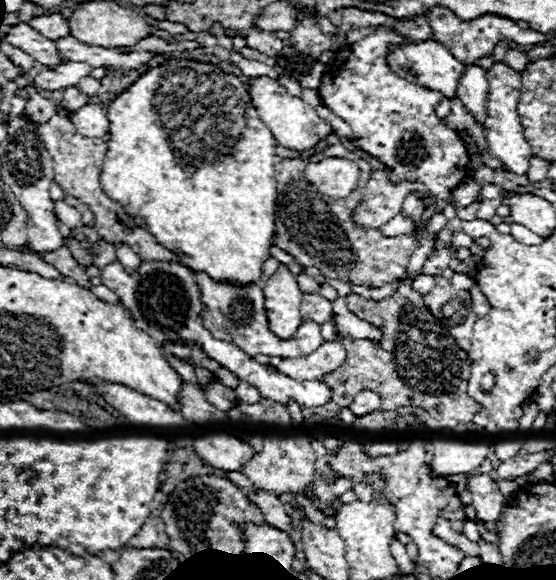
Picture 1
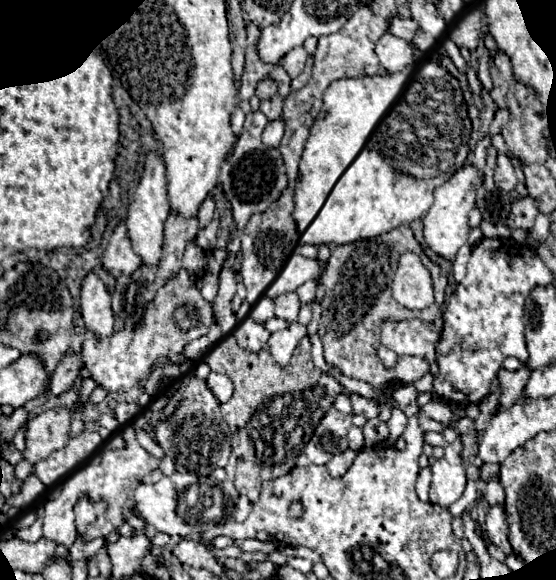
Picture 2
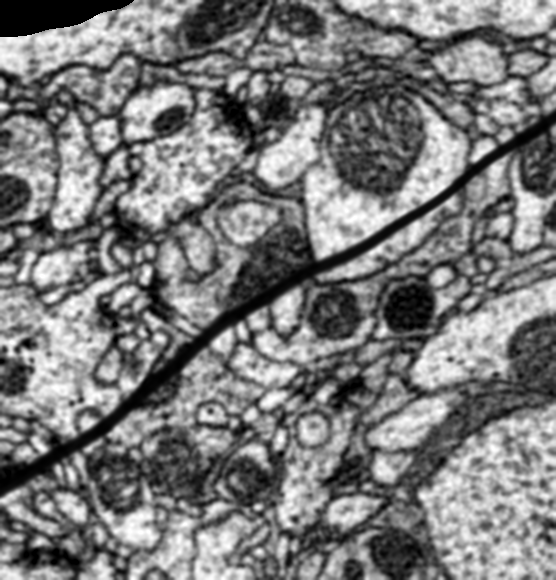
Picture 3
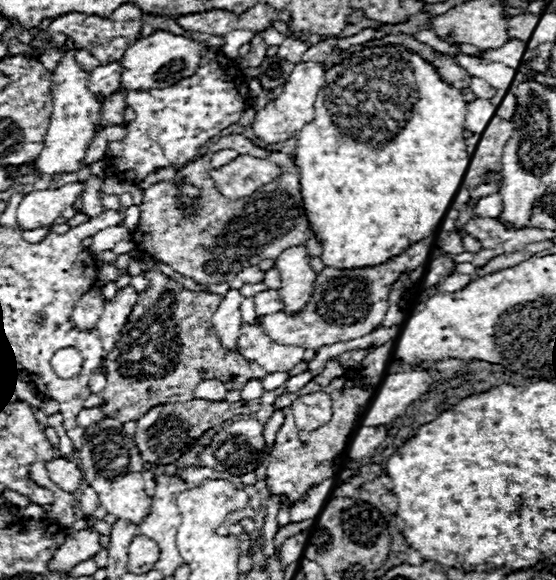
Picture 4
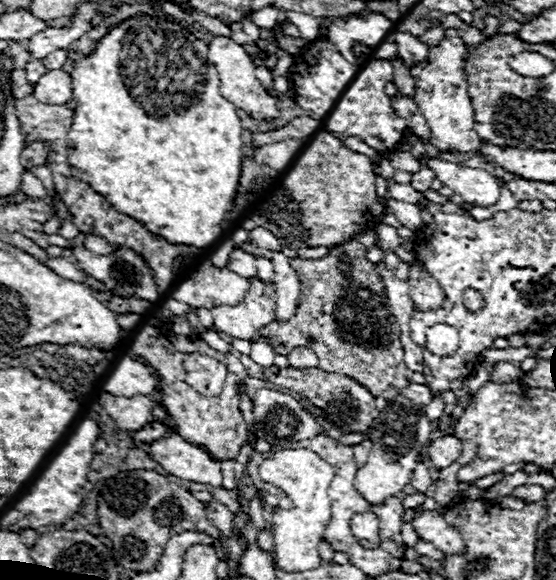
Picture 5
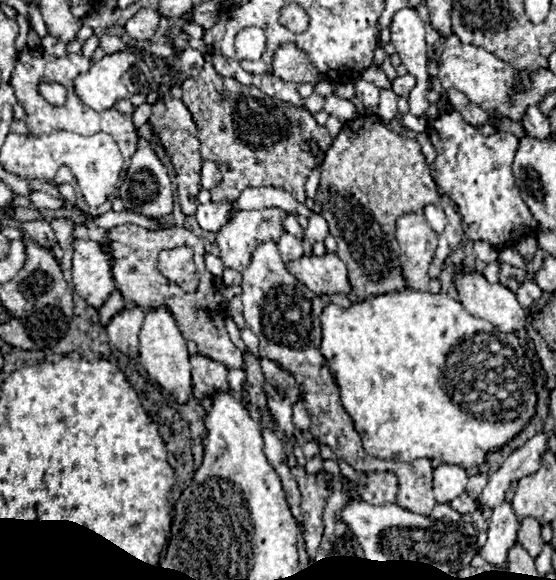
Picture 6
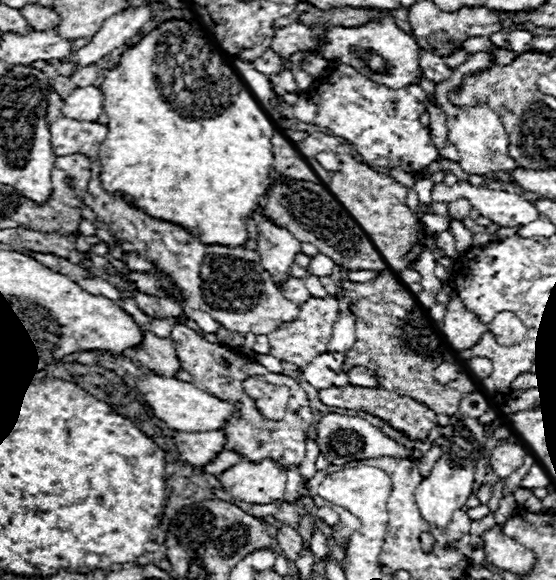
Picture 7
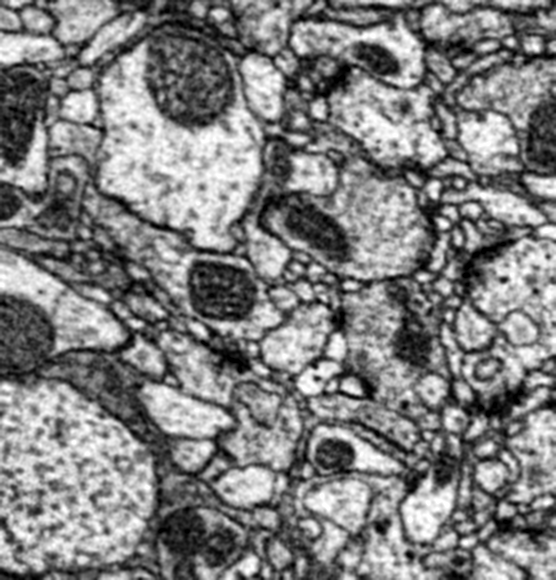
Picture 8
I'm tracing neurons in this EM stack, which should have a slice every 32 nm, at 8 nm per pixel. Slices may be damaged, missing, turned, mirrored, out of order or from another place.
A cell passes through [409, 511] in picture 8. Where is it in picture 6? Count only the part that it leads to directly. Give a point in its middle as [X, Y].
[154, 69]

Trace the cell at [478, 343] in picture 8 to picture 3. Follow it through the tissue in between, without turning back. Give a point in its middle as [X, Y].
[108, 371]

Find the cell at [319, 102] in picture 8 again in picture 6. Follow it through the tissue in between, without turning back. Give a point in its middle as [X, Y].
[484, 251]

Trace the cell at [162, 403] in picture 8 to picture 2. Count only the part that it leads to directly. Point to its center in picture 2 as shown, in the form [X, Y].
[148, 209]

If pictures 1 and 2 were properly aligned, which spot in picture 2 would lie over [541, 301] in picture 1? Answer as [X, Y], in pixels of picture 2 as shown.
[367, 519]

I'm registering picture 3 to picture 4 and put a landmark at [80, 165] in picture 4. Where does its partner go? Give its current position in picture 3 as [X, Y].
[91, 221]

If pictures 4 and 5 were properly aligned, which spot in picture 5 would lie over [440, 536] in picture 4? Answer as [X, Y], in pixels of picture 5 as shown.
[42, 498]

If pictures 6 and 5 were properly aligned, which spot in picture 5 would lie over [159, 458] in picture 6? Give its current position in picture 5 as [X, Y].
[41, 383]

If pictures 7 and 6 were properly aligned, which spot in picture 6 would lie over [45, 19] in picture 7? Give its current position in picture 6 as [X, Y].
[528, 533]

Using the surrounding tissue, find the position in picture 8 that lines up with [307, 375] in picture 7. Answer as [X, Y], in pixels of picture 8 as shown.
[298, 383]

